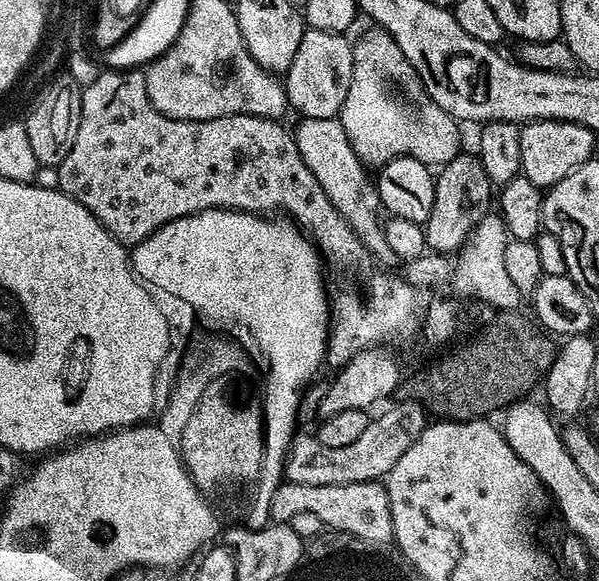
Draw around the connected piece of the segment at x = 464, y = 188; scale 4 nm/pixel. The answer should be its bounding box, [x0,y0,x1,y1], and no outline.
[424,151,492,255]

